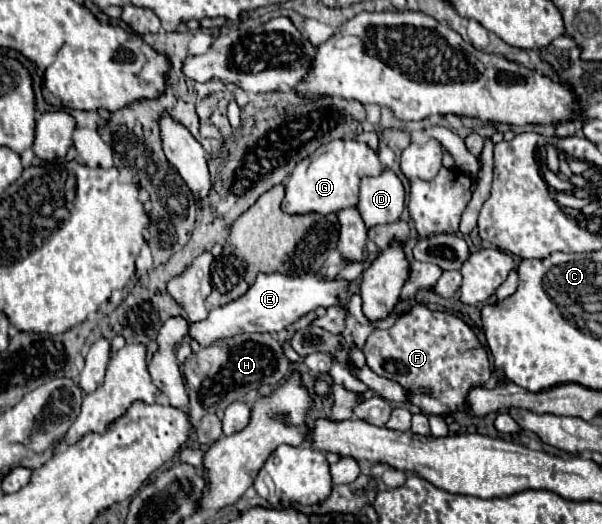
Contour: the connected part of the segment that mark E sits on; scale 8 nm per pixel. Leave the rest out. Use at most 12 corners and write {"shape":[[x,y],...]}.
{"shape":[[259,274],[237,300],[189,326],[201,348],[279,332],[349,288],[319,276]]}

